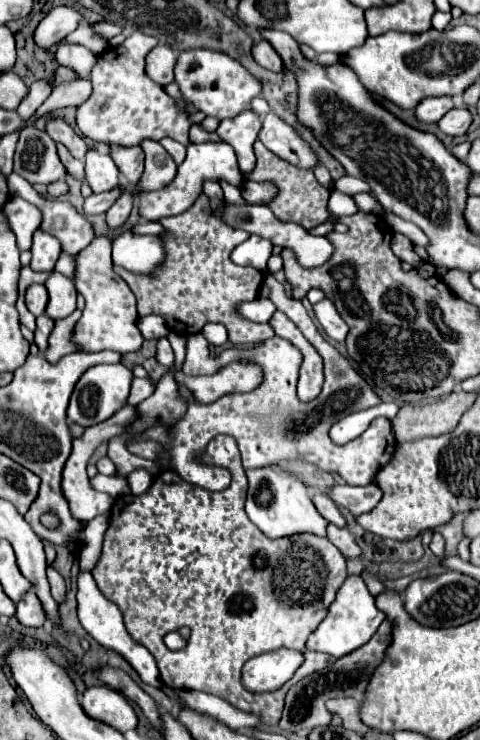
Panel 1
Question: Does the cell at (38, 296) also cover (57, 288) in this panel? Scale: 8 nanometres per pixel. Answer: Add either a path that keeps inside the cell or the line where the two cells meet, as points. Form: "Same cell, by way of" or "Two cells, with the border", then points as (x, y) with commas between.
Two cells, with the border (45, 284), (49, 295), (48, 306), (46, 307), (45, 314)

